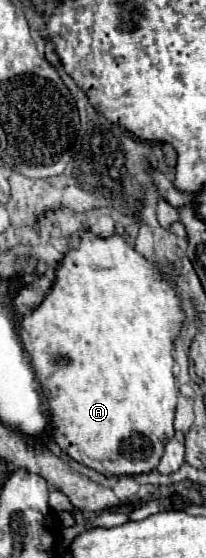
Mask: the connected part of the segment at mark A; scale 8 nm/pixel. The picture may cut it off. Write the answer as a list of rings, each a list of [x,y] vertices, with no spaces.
[[[90,231],[82,233],[80,239],[80,249],[78,251],[68,251],[62,265],[56,271],[56,283],[52,287],[52,291],[46,295],[46,299],[40,303],[40,307],[36,307],[22,323],[20,323],[20,339],[22,345],[26,349],[26,353],[32,359],[34,371],[36,371],[36,379],[42,385],[42,393],[46,395],[48,403],[50,403],[50,413],[52,413],[52,439],[54,443],[66,451],[66,455],[70,455],[74,461],[106,475],[140,475],[140,473],[148,473],[154,471],[158,467],[158,461],[164,453],[164,445],[174,437],[174,407],[176,407],[176,399],[178,399],[178,387],[176,387],[176,377],[172,373],[174,367],[174,359],[172,359],[172,343],[180,331],[180,325],[184,321],[182,309],[180,309],[180,299],[176,295],[176,291],[172,289],[170,281],[164,281],[156,275],[156,269],[134,249],[128,245],[126,235],[112,235],[108,239],[100,239],[94,237]]]

